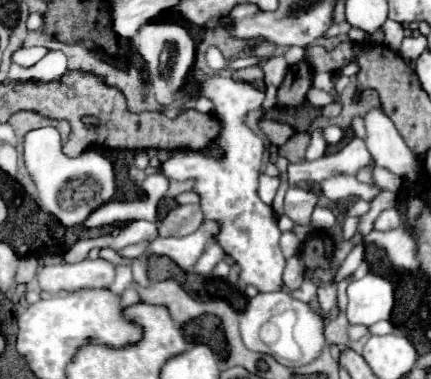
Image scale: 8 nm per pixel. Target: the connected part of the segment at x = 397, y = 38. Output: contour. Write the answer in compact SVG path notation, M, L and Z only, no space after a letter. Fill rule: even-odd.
M386 20L386 22L382 24L382 30L386 32L384 44L390 46L392 50L398 50L398 46L400 46L400 42L402 42L402 38L404 38L404 32L400 30L400 24L394 22L394 20Z

